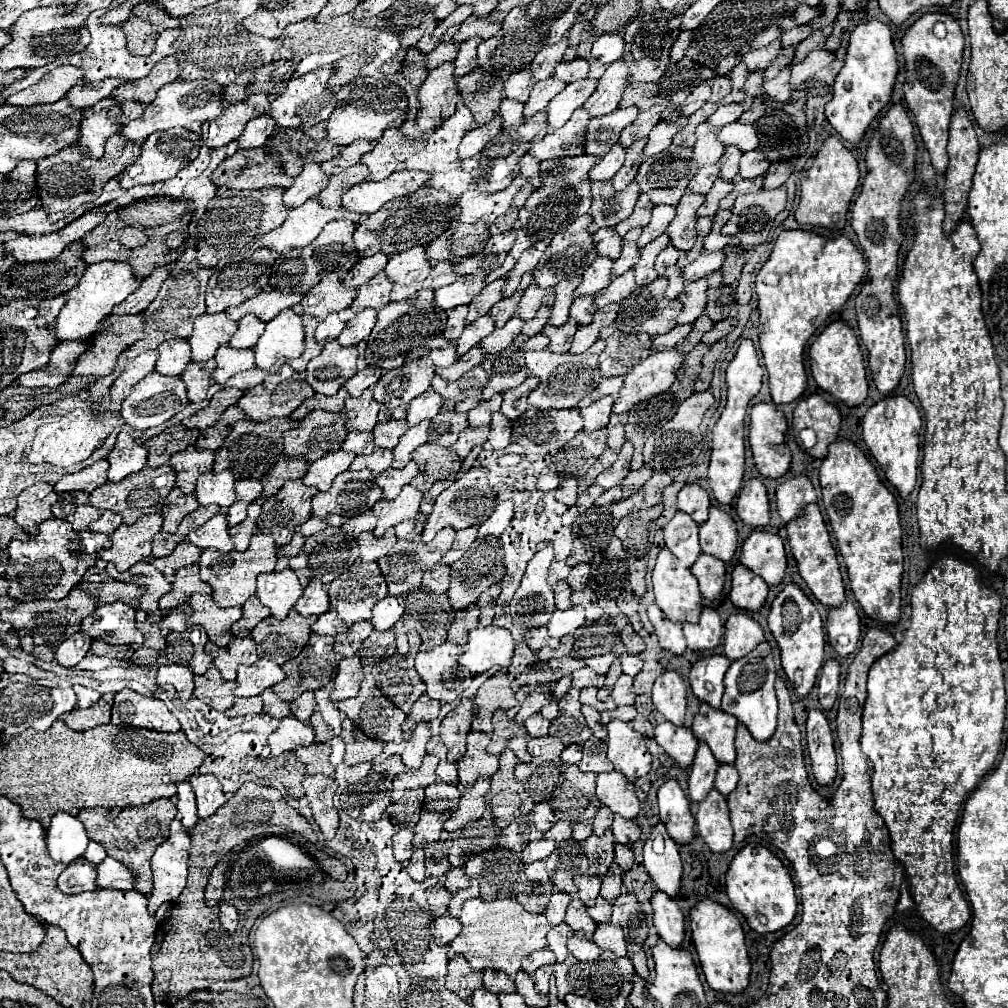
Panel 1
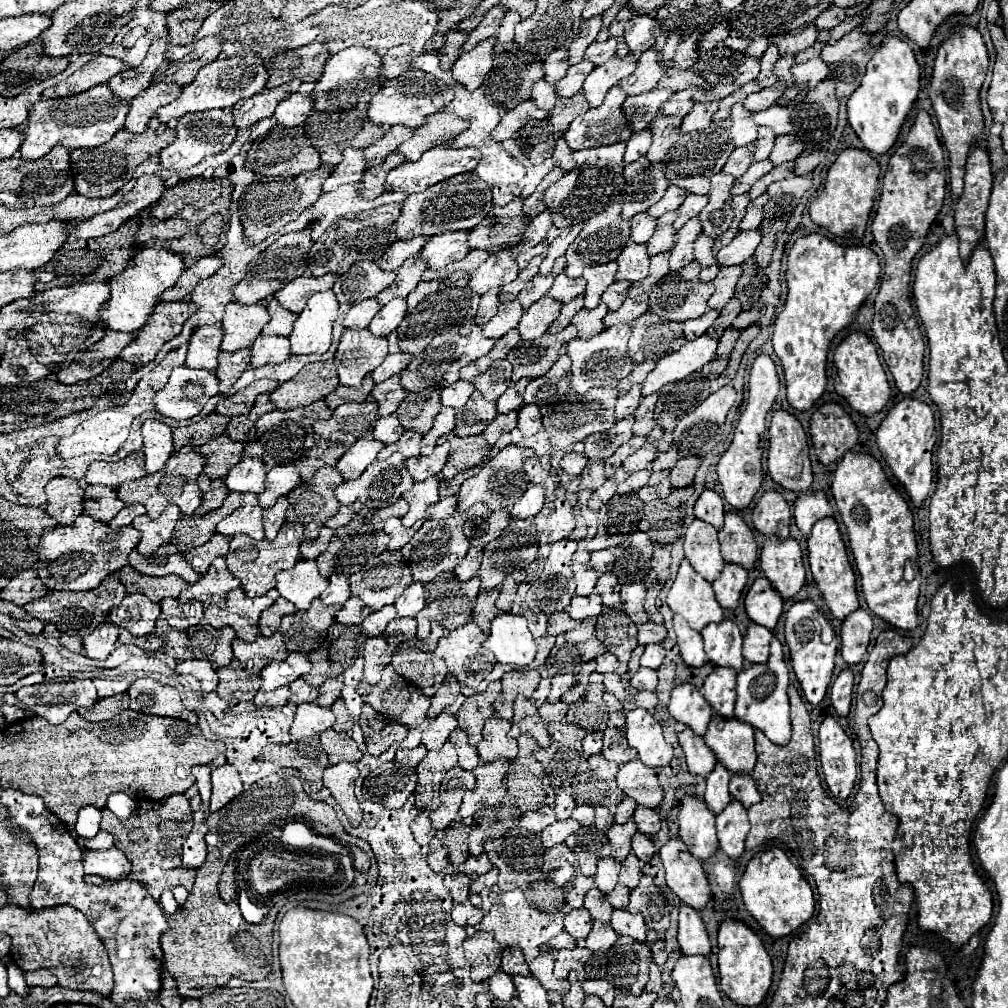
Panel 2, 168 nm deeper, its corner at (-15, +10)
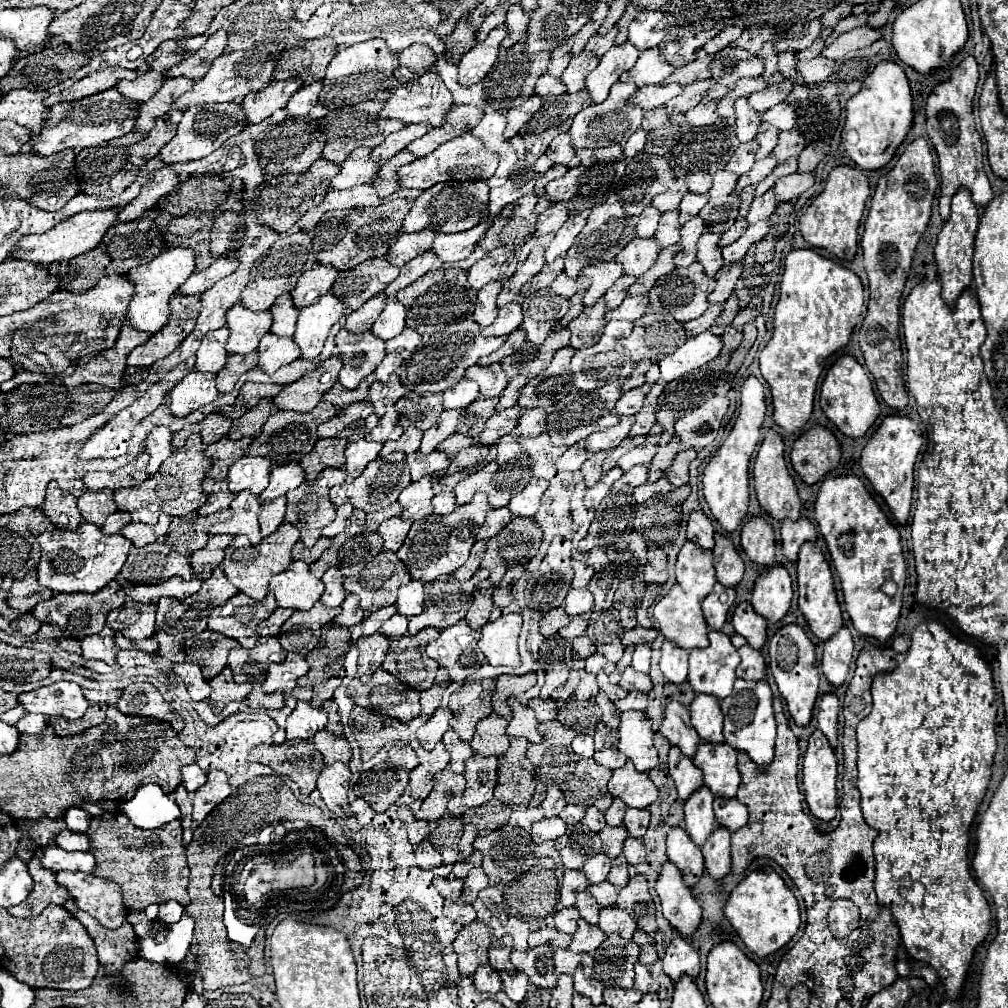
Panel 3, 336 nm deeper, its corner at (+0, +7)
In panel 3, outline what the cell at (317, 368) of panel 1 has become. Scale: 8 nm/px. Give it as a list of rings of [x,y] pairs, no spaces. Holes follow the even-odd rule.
[[[341,330],[335,342],[345,362],[339,372],[339,382],[349,390],[357,388],[363,378],[375,372],[377,364],[385,356],[385,342],[373,332],[355,334],[349,330]]]

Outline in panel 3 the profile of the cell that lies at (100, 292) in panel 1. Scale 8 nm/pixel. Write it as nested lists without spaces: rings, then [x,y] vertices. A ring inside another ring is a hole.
[[[171,248],[165,250],[159,258],[145,266],[137,266],[129,270],[129,278],[135,282],[135,294],[129,304],[129,312],[125,322],[135,326],[137,330],[145,332],[159,332],[165,322],[169,320],[169,302],[175,296],[175,292],[181,288],[181,284],[195,272],[195,252],[189,248]]]

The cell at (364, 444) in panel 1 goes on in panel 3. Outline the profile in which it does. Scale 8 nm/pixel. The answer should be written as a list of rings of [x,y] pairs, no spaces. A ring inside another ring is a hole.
[[[387,406],[387,414],[381,418],[379,426],[371,432],[371,440],[387,442],[387,440],[397,440],[403,434],[403,426],[399,424],[399,414],[395,406]]]

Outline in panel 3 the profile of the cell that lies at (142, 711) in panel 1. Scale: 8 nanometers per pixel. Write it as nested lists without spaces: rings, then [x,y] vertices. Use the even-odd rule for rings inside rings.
[[[137,682],[123,690],[123,696],[117,704],[123,714],[131,716],[151,716],[157,720],[165,720],[173,726],[173,730],[183,730],[183,718],[163,700],[161,692],[149,682]]]

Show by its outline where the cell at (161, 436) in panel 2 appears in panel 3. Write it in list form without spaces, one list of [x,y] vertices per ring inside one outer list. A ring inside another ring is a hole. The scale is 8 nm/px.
[[[159,426],[155,428],[149,436],[147,436],[147,454],[151,456],[149,458],[149,474],[153,476],[159,466],[173,454],[173,444],[171,444],[171,438],[173,438],[173,432],[167,428],[167,426]]]

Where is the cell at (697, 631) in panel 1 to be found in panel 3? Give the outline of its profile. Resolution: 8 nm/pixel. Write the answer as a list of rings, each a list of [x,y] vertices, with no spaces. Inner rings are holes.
[[[709,632],[709,646],[703,650],[693,650],[689,654],[689,684],[695,694],[709,694],[717,700],[723,700],[731,694],[733,682],[735,682],[735,668],[739,664],[739,654],[733,648],[731,640],[723,632]]]

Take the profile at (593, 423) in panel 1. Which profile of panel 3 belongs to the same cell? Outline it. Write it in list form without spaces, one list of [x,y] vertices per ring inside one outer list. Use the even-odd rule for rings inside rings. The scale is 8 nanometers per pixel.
[[[645,384],[645,386],[641,386],[641,388],[635,388],[635,390],[625,392],[625,394],[619,398],[619,402],[617,402],[617,412],[619,412],[621,416],[637,414],[637,412],[643,408],[643,400],[645,400],[649,388],[651,388],[651,386]]]

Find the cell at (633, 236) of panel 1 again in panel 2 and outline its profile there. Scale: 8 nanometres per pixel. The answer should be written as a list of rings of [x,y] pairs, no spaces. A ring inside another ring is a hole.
[[[664,213],[660,219],[658,219],[658,225],[656,225],[656,231],[654,235],[650,237],[650,241],[646,243],[648,247],[648,255],[658,255],[662,251],[668,251],[672,247],[672,239],[676,235],[676,231],[672,229],[672,223],[676,219],[676,213]]]

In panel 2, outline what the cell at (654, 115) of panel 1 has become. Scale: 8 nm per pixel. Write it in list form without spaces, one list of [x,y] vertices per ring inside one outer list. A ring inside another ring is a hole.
[[[688,87],[688,89],[684,89],[684,91],[674,93],[672,99],[666,101],[666,103],[660,107],[658,115],[680,115],[680,117],[688,115],[688,111],[692,109],[692,95],[694,95],[694,93],[696,93],[696,87]]]

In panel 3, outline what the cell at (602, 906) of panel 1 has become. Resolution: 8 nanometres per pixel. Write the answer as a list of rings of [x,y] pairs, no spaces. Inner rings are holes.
[[[601,882],[601,884],[593,884],[589,886],[589,892],[597,898],[597,902],[603,906],[603,908],[613,908],[615,902],[617,902],[617,888],[611,884],[611,882]]]

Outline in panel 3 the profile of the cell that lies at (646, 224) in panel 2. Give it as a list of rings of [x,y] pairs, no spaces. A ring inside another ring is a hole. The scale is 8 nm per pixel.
[[[647,206],[645,212],[639,216],[639,222],[637,222],[637,228],[635,228],[637,236],[639,238],[651,238],[657,230],[659,218],[661,218],[661,212],[655,206]]]

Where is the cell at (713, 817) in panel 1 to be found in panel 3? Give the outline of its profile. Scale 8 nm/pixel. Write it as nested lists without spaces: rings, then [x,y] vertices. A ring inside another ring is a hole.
[[[717,828],[709,842],[701,848],[703,858],[705,858],[705,868],[711,878],[721,880],[731,872],[731,854],[729,854],[729,838],[731,834],[725,834],[725,830]]]

